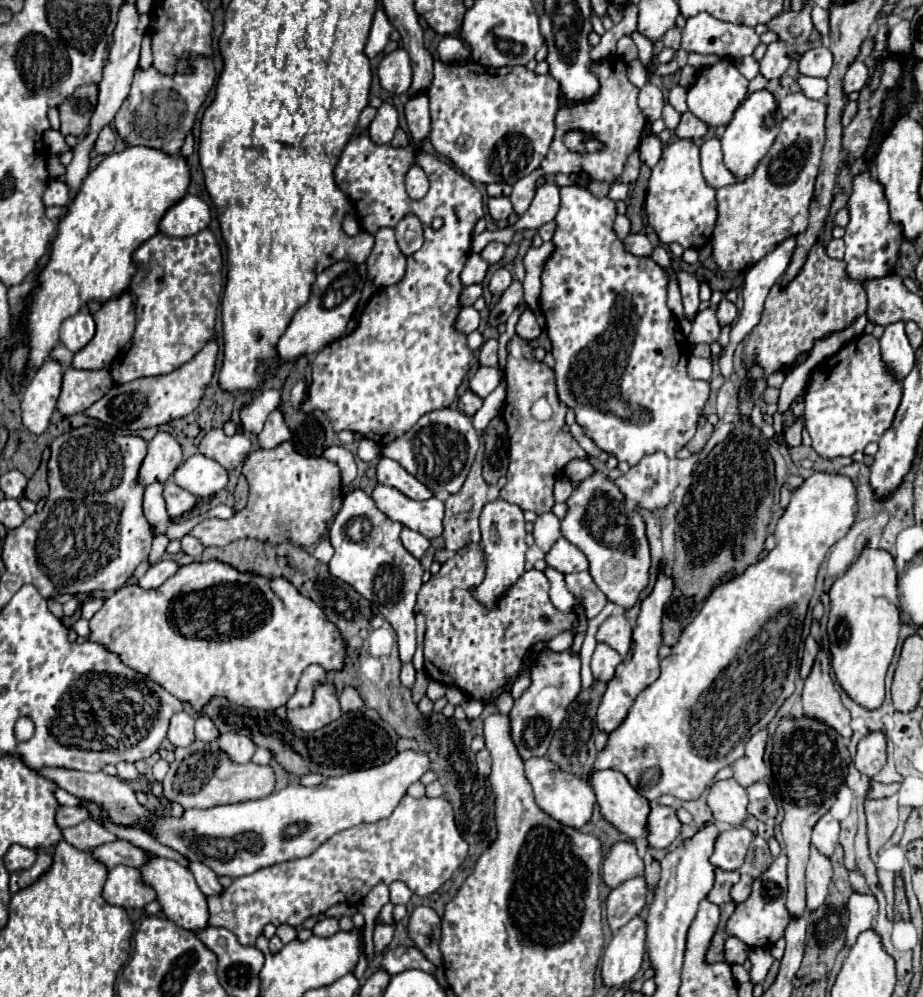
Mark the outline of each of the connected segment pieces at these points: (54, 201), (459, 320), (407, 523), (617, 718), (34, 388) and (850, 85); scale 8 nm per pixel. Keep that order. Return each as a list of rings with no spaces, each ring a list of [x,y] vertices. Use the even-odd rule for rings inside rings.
[[[58,179],[48,183],[48,187],[46,187],[46,191],[44,191],[44,197],[42,197],[42,201],[44,201],[46,207],[52,207],[52,205],[64,207],[64,205],[68,203],[68,199],[70,199],[68,187],[66,187],[62,181],[58,181]]]
[[[462,307],[462,309],[458,311],[456,321],[454,321],[456,331],[468,335],[468,333],[476,331],[478,325],[480,325],[480,315],[478,315],[478,311],[476,311],[474,307]]]
[[[376,485],[372,499],[376,507],[392,521],[402,523],[408,529],[420,531],[426,539],[436,539],[444,531],[444,503],[436,497],[430,497],[426,501],[414,501],[396,491],[394,487]]]
[[[660,573],[656,585],[654,585],[654,591],[642,601],[642,609],[640,609],[636,629],[634,629],[634,635],[632,635],[632,647],[630,647],[626,659],[618,665],[616,675],[608,683],[606,693],[602,697],[602,701],[600,701],[600,707],[598,707],[598,713],[596,713],[598,729],[602,729],[606,733],[612,733],[626,719],[628,709],[632,707],[638,693],[644,691],[648,685],[652,685],[658,679],[658,675],[660,675],[658,649],[662,645],[662,613],[664,613],[664,605],[670,599],[670,595],[672,595],[672,579],[666,577],[664,573]]]
[[[46,359],[44,365],[32,375],[30,385],[22,393],[22,421],[24,425],[40,435],[46,431],[50,417],[56,409],[56,399],[60,395],[62,365],[54,359]]]
[[[856,59],[856,61],[850,65],[850,69],[846,71],[844,79],[842,79],[844,95],[850,95],[850,93],[854,93],[854,91],[860,91],[860,89],[866,85],[866,81],[868,81],[868,69],[866,69],[866,65],[864,65],[860,59]]]

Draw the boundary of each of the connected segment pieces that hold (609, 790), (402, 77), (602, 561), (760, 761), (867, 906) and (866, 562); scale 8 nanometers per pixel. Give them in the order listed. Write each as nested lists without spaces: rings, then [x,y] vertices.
[[[612,769],[594,771],[590,777],[590,785],[596,793],[602,817],[606,821],[610,821],[620,833],[628,835],[630,839],[646,839],[646,835],[648,835],[646,819],[650,813],[650,803],[628,783],[628,779],[624,779],[624,775],[620,775],[618,771],[612,771]]]
[[[400,47],[390,55],[386,55],[378,67],[378,77],[380,77],[380,85],[386,91],[396,95],[408,93],[412,83],[412,67],[408,53]]]
[[[600,471],[580,481],[566,499],[566,505],[568,511],[562,519],[562,535],[586,555],[590,565],[588,573],[608,601],[622,609],[634,607],[650,581],[650,547],[644,517],[634,507],[626,505],[620,489]]]
[[[766,729],[758,731],[746,747],[744,757],[740,757],[736,763],[732,763],[734,769],[734,779],[742,785],[748,787],[756,781],[762,781],[766,775],[766,765],[764,765],[764,749],[766,749],[768,733]]]
[[[852,893],[848,901],[848,913],[850,913],[850,923],[846,927],[846,947],[852,947],[856,943],[856,937],[862,931],[874,929],[876,915],[878,915],[878,903],[872,895]]]
[[[866,547],[858,561],[830,589],[828,639],[832,669],[848,697],[870,711],[884,701],[884,677],[898,645],[900,613],[896,601],[894,559],[888,551],[872,547]]]

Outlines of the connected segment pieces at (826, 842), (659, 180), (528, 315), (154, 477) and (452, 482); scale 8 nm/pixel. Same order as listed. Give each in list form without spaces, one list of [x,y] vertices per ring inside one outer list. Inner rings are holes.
[[[826,813],[814,827],[812,833],[812,845],[826,857],[830,857],[834,853],[834,845],[838,843],[838,831],[840,831],[840,823]]]
[[[678,139],[664,147],[662,159],[652,169],[644,207],[648,223],[654,227],[662,243],[680,243],[684,249],[698,249],[710,241],[716,223],[716,191],[704,183],[700,149],[694,141]]]
[[[530,309],[524,311],[522,317],[520,317],[520,321],[518,321],[518,325],[516,325],[516,333],[518,333],[522,339],[532,341],[532,339],[538,339],[540,331],[542,331],[542,329],[540,329],[540,325],[536,323],[534,313],[532,313]]]
[[[158,433],[148,443],[148,453],[138,471],[140,485],[152,485],[156,481],[164,483],[182,463],[182,449],[170,433]]]
[[[438,409],[426,413],[408,433],[394,439],[382,449],[384,457],[398,461],[410,475],[436,493],[458,493],[464,485],[468,471],[478,451],[478,435],[472,427],[472,419],[456,409]]]

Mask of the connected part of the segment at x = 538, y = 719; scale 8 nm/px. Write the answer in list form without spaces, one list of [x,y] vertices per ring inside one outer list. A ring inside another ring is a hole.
[[[544,647],[538,665],[530,671],[530,687],[518,699],[514,699],[514,707],[510,711],[512,739],[524,761],[530,757],[542,757],[548,751],[554,731],[564,721],[568,705],[578,697],[578,693],[580,693],[580,655],[572,653],[572,649],[554,653],[548,647]]]

